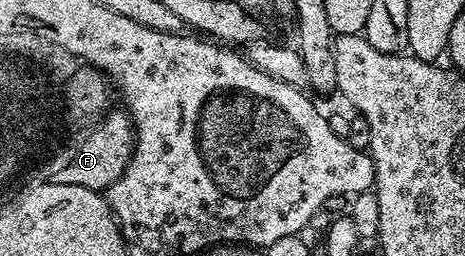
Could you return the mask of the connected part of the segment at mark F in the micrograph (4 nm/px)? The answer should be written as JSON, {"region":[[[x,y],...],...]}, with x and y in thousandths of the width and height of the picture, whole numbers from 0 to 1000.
{"region":[[[237,426],[228,453],[211,457],[211,477],[185,488],[183,504],[166,512],[129,578],[116,582],[103,605],[103,707],[118,719],[161,719],[178,734],[196,734],[211,750],[234,738],[237,719],[252,703],[273,656],[277,617],[286,602],[286,480],[267,426]]]}

